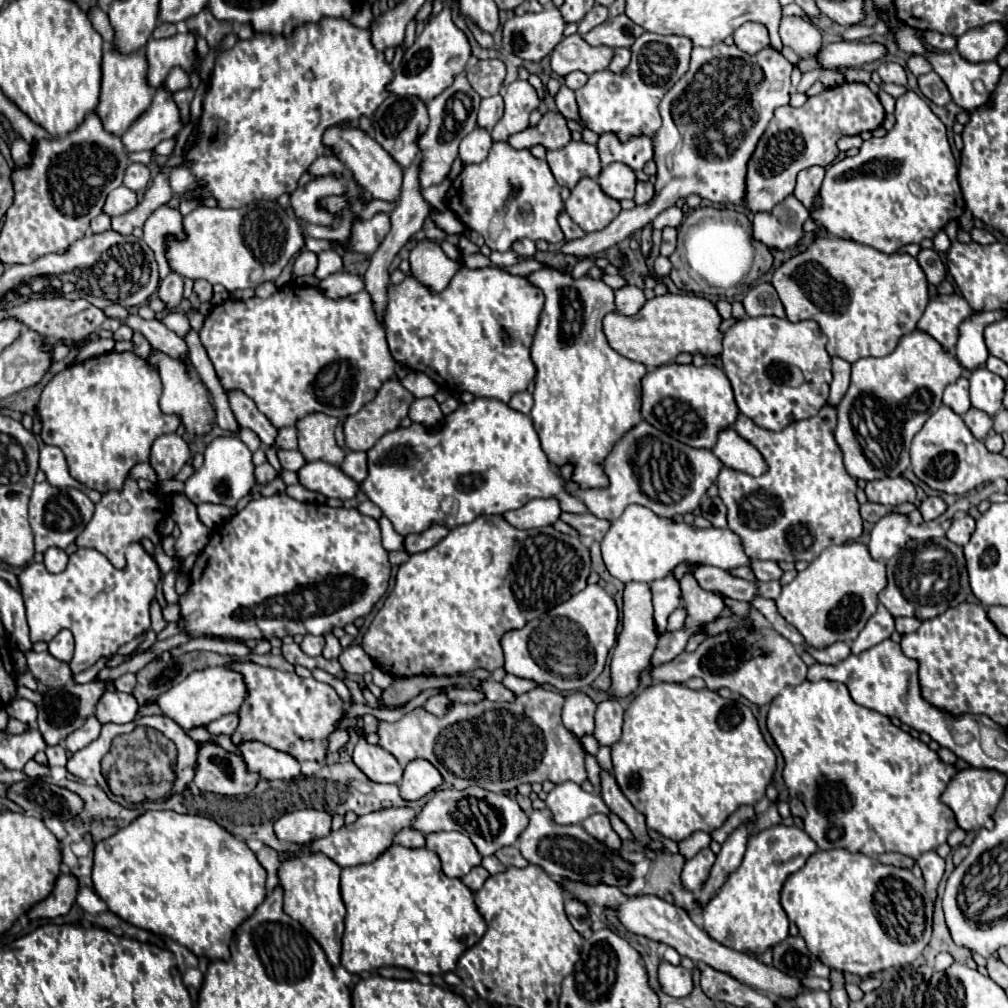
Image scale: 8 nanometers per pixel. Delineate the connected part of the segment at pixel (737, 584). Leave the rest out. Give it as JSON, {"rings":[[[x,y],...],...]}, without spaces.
{"rings":[[[700,565],[692,569],[694,579],[698,585],[706,591],[718,591],[726,597],[738,599],[738,601],[752,601],[754,595],[776,599],[780,595],[780,583],[778,581],[766,581],[766,583],[752,583],[744,579],[736,579],[728,575],[724,569]]]}

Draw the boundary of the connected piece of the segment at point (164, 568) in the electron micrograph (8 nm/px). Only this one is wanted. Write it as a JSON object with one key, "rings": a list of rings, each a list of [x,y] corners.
{"rings":[[[161,544],[155,545],[154,548],[155,551],[153,553],[153,558],[158,563],[158,566],[160,567],[160,570],[162,571],[163,575],[165,575],[174,568],[174,562],[164,553]]]}

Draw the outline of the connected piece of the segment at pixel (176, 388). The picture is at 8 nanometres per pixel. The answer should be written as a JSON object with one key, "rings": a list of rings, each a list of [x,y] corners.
{"rings":[[[134,333],[132,341],[136,343],[136,349],[134,353],[146,357],[152,365],[156,365],[160,369],[160,377],[162,377],[162,385],[164,385],[164,393],[162,393],[162,399],[160,399],[160,407],[164,413],[176,413],[182,417],[182,423],[186,427],[186,431],[190,433],[196,433],[196,435],[204,435],[210,431],[210,425],[214,421],[214,409],[212,409],[212,403],[210,403],[210,393],[208,389],[202,385],[196,369],[190,369],[186,371],[184,365],[176,359],[170,359],[168,355],[160,353],[160,351],[154,351],[150,347],[150,343],[144,339],[142,333]]]}

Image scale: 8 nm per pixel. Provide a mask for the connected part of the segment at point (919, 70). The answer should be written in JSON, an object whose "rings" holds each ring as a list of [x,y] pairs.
{"rings":[[[910,55],[910,59],[908,59],[908,69],[912,71],[912,75],[920,77],[920,75],[924,75],[924,73],[930,73],[930,71],[932,71],[932,65],[930,65],[930,61],[928,61],[926,57],[922,57],[922,55]]]}

